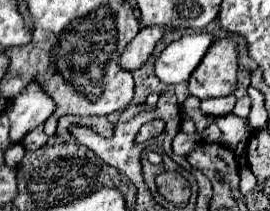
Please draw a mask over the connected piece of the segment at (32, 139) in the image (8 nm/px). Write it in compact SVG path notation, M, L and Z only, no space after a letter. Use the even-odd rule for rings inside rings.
M39 126L39 128L31 130L31 132L25 136L23 146L29 148L29 150L37 150L37 148L41 148L45 142L47 142L47 134L43 132L43 126Z

